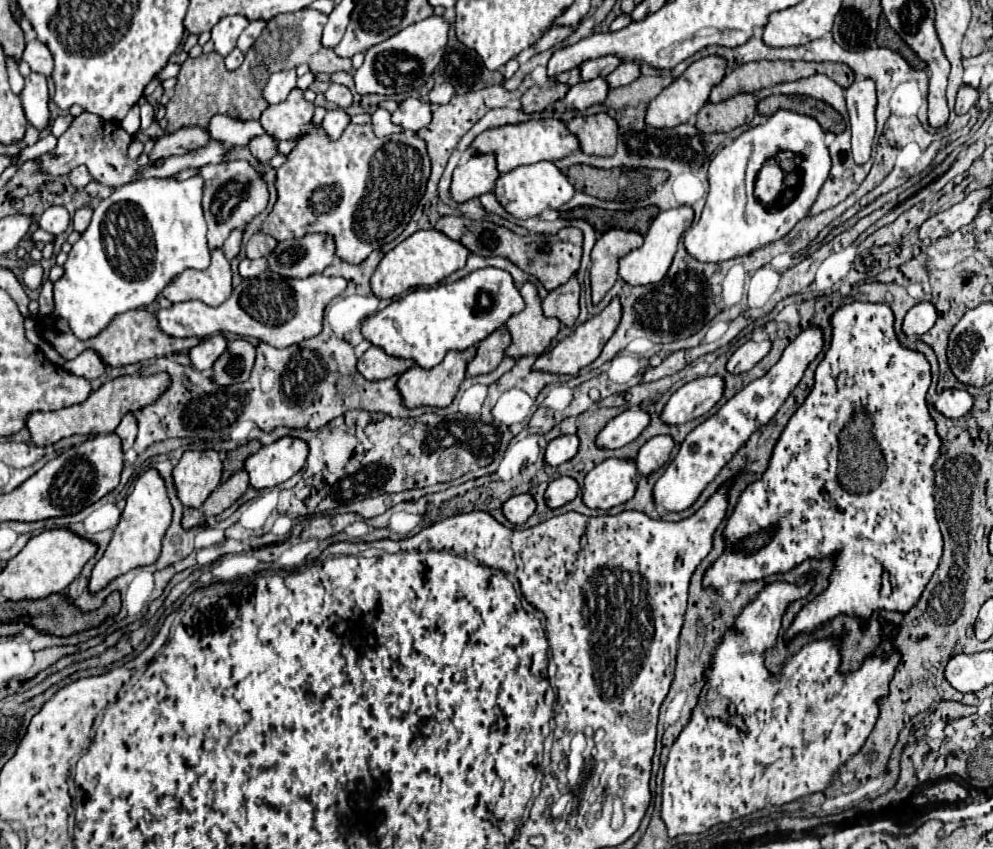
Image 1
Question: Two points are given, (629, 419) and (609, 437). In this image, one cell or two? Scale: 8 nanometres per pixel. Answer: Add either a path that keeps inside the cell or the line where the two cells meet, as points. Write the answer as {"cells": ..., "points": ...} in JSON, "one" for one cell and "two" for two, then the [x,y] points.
{"cells":"one","points":[[621,421]]}

